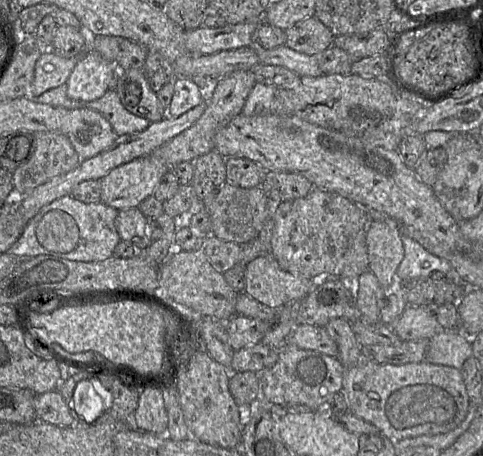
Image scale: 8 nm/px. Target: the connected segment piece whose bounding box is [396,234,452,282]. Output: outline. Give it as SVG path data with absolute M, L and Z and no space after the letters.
M402 234L402 241L404 258L396 271L399 282L430 278L434 271L440 271L447 276L452 268L448 260L433 255L420 243L406 235Z

